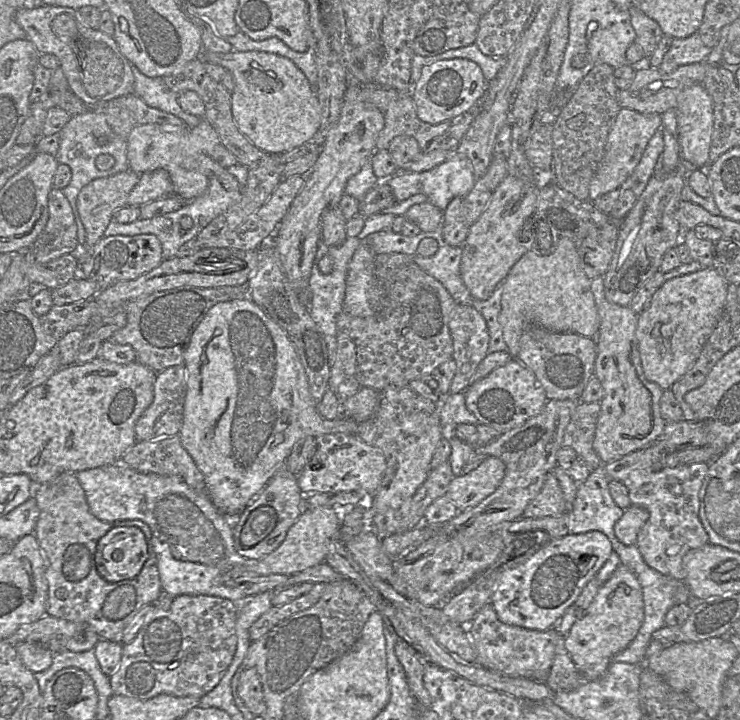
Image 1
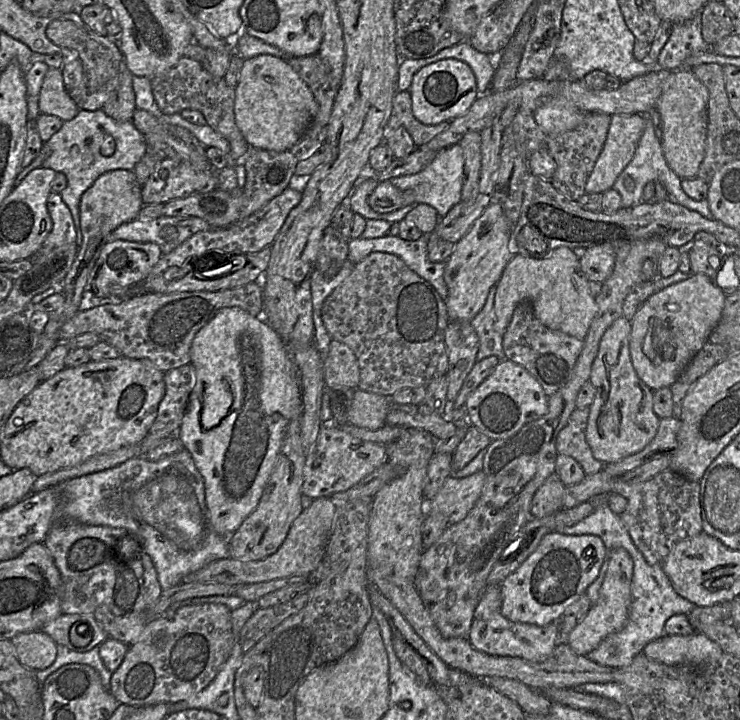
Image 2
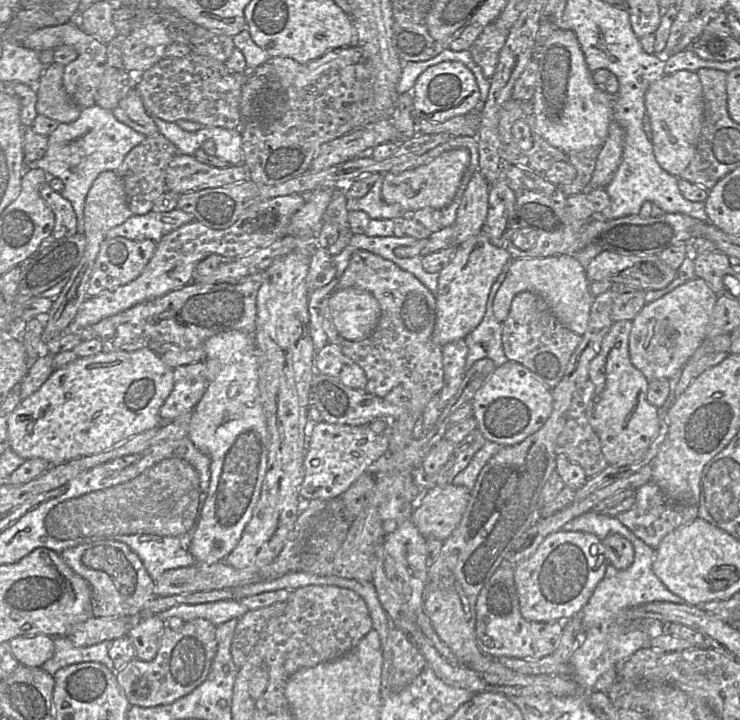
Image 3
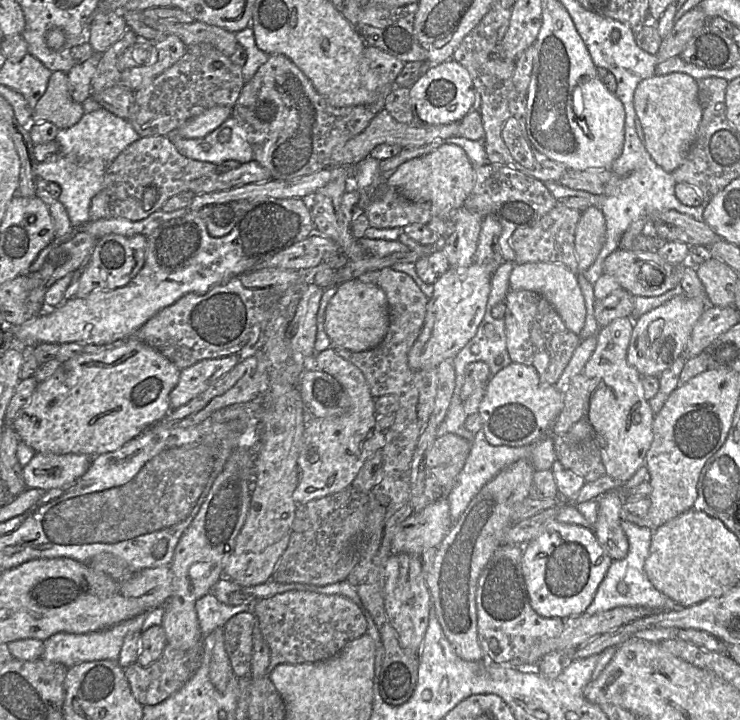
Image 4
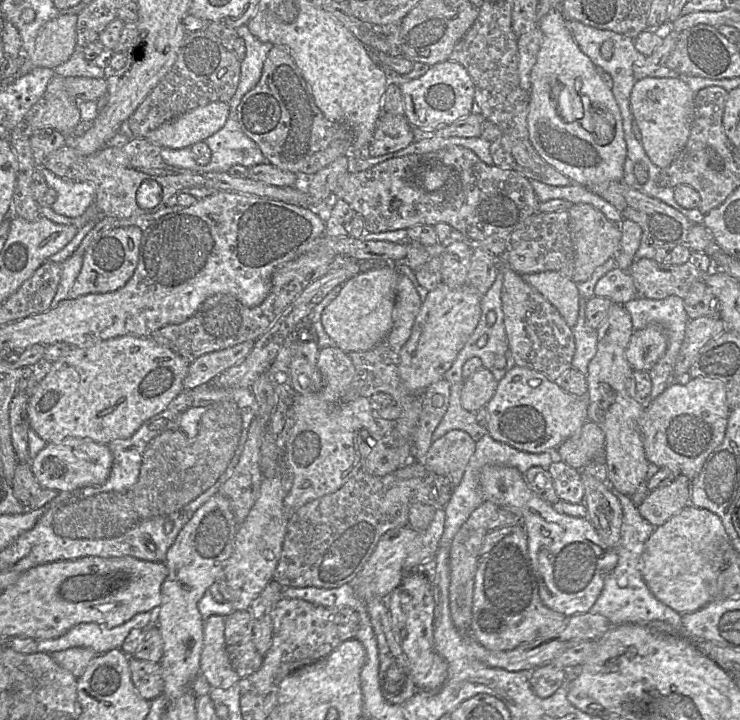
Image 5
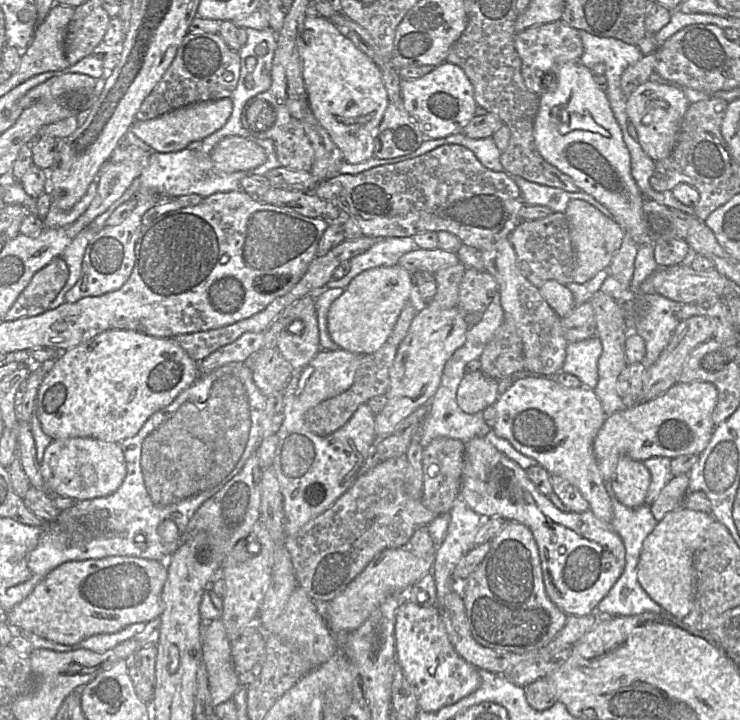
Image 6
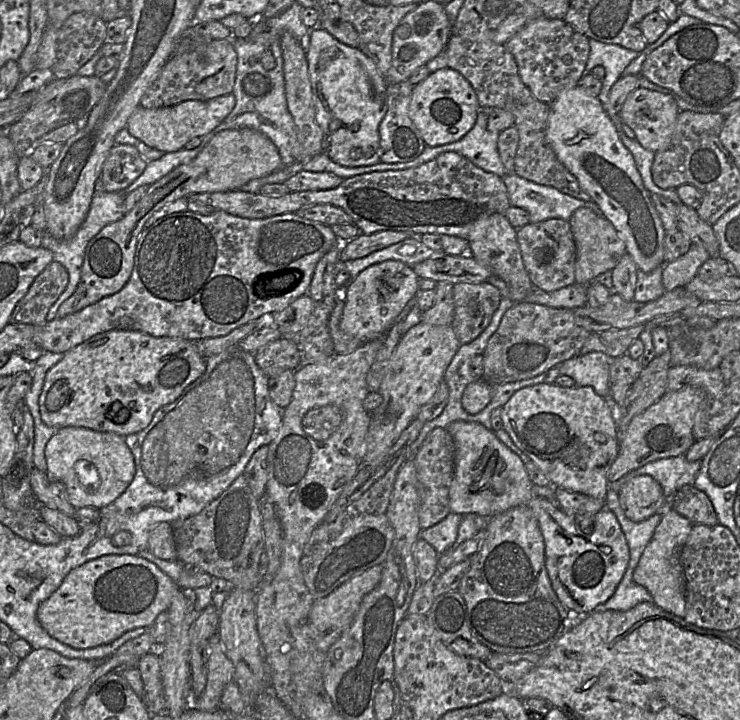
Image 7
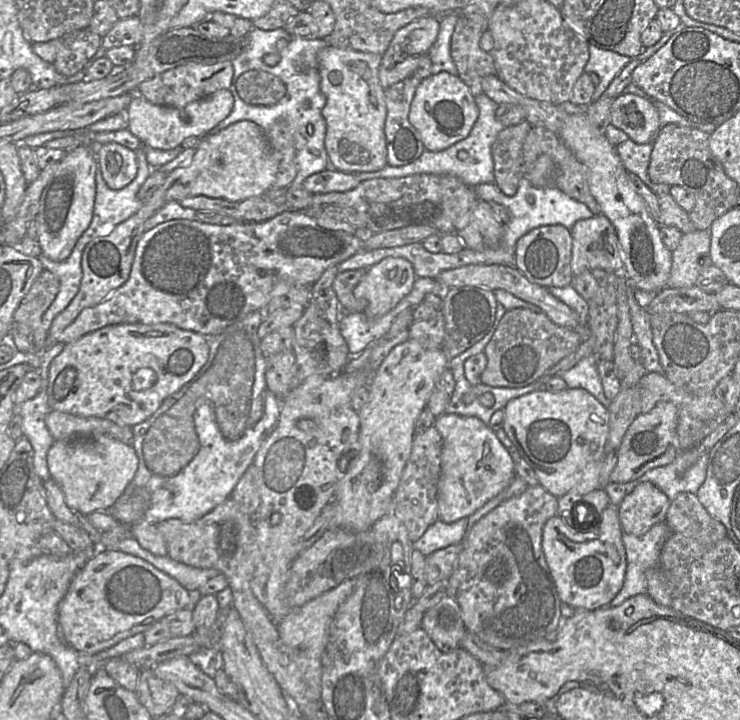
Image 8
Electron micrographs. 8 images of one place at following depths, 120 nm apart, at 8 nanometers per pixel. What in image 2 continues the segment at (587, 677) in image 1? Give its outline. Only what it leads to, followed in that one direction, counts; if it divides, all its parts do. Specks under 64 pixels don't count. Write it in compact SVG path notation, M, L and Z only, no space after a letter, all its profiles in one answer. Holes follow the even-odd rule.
M615 548L608 553L609 565L598 599L593 603L582 622L568 635L566 643L579 656L587 656L609 634L620 631L628 619L631 603L633 560L624 548Z

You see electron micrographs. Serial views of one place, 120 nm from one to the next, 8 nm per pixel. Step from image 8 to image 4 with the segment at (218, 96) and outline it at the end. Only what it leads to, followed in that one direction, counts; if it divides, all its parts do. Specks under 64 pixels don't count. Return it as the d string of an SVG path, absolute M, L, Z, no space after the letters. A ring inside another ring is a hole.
M228 106L207 109L177 128L176 134L186 139L204 138L232 115L231 110Z

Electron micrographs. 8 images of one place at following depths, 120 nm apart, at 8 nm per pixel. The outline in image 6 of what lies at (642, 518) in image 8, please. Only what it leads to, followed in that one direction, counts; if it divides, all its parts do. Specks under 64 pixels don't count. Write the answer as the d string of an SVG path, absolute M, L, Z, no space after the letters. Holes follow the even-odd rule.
M624 455L618 460L610 484L621 504L629 508L636 508L645 504L650 481L650 472L643 461Z

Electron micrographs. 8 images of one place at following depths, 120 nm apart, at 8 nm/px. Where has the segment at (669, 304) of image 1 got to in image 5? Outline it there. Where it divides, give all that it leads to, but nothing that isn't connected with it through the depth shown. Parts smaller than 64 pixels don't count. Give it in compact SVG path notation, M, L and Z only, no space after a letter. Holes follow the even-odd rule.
M657 325L634 330L625 352L633 370L649 371L665 354L667 337Z

